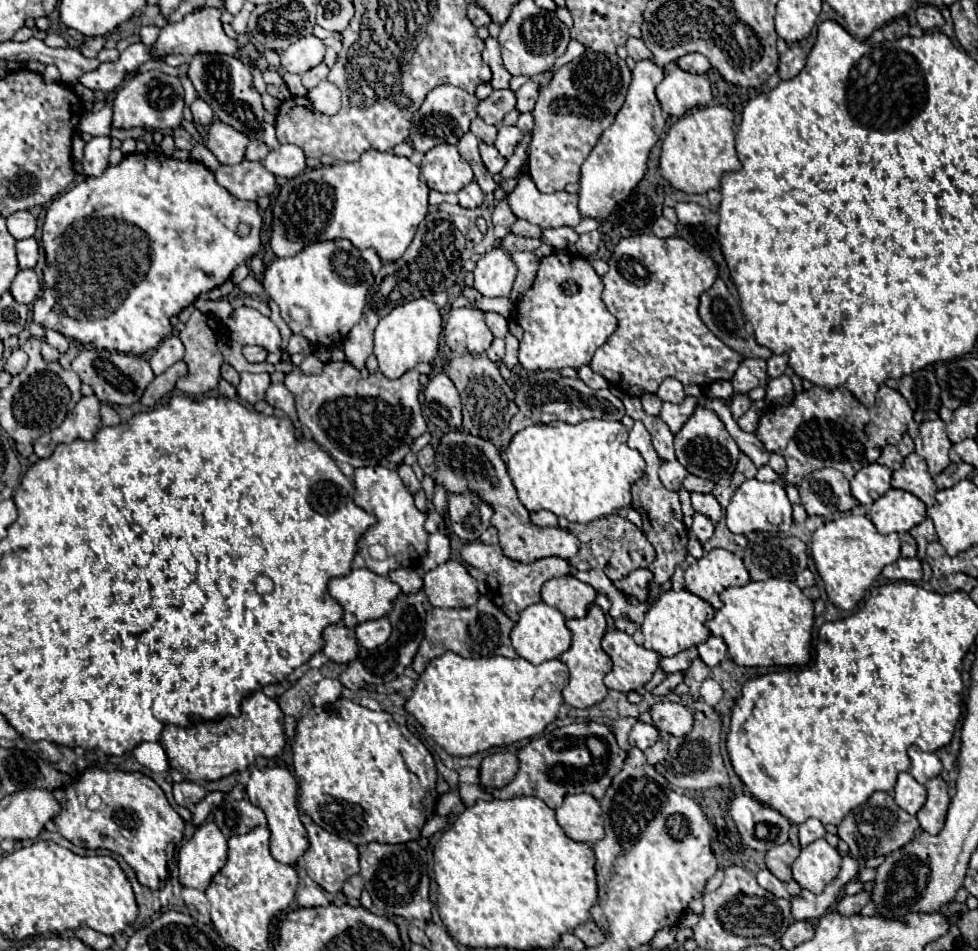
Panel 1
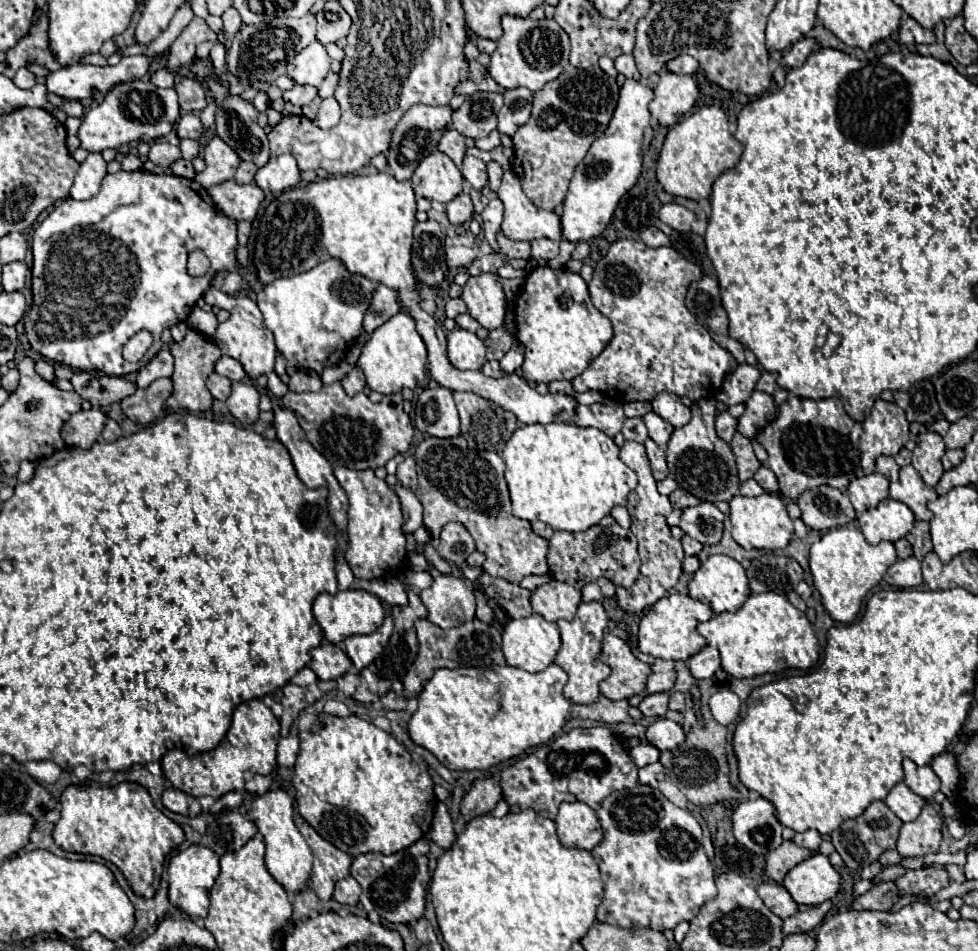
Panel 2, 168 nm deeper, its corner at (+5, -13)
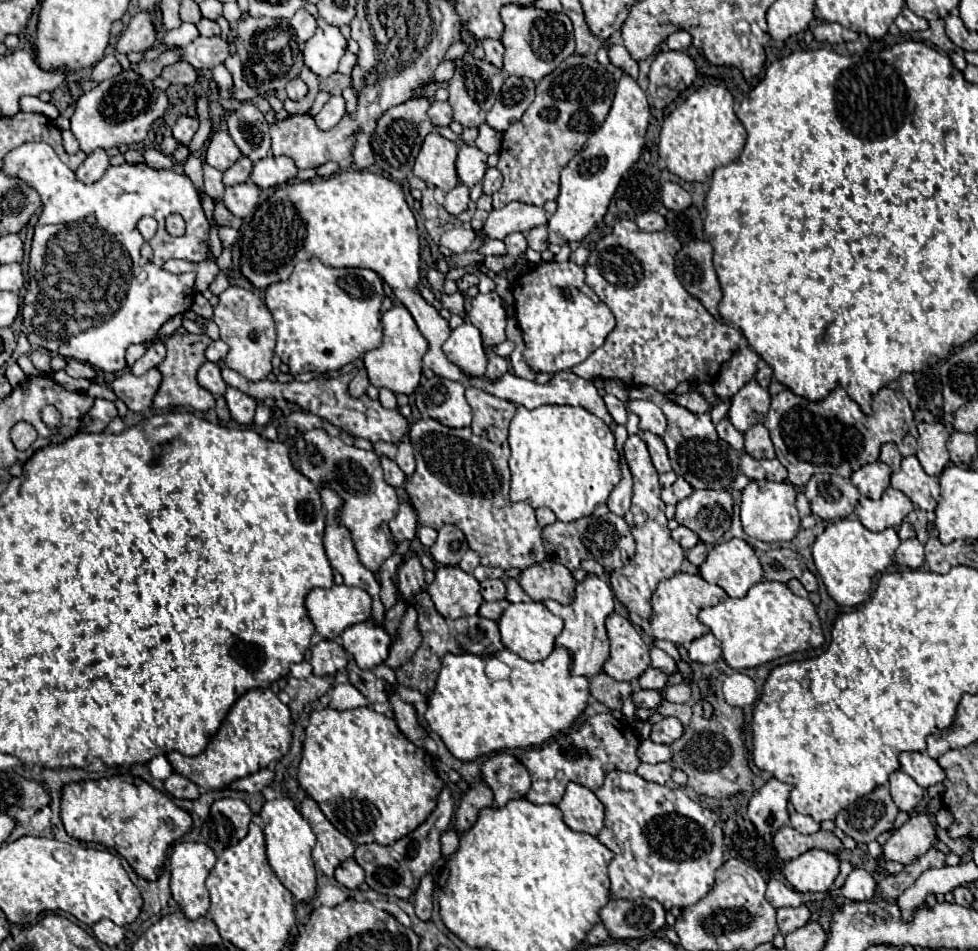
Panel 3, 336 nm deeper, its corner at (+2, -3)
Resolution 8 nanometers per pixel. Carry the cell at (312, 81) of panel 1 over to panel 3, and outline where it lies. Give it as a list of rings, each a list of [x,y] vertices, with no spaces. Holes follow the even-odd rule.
[[[294,78],[286,84],[286,92],[290,100],[302,100],[308,94],[308,86],[300,78]]]

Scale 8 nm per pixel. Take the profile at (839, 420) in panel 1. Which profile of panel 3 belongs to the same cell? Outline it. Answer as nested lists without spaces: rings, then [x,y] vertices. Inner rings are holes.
[[[788,388],[774,396],[764,426],[770,430],[776,458],[788,470],[788,482],[794,486],[804,486],[814,474],[820,472],[848,478],[860,466],[876,462],[882,444],[900,444],[908,434],[908,424],[914,416],[906,398],[898,390],[882,388],[874,396],[872,410],[872,416],[866,416],[842,388],[832,390],[822,402],[800,398]]]

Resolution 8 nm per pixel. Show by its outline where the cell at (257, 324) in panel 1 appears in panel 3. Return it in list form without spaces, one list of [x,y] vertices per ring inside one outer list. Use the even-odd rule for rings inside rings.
[[[230,286],[218,296],[218,304],[214,306],[214,322],[220,328],[220,338],[230,346],[224,362],[228,368],[236,370],[250,382],[264,380],[272,372],[272,354],[276,346],[276,328],[272,322],[272,314],[266,304],[250,290]]]

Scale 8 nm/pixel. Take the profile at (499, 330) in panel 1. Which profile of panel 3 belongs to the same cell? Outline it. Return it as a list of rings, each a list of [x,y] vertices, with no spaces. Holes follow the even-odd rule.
[[[456,292],[456,294],[442,294],[440,302],[442,302],[442,306],[444,306],[450,314],[464,316],[464,298],[462,298],[460,292]]]

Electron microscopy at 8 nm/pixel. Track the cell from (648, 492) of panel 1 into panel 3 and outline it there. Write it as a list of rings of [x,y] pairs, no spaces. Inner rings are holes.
[[[634,434],[634,436],[628,436],[628,440],[626,440],[626,444],[624,444],[624,454],[626,454],[626,462],[628,462],[628,466],[630,466],[632,478],[634,478],[634,486],[632,486],[632,506],[630,506],[630,512],[632,512],[634,516],[632,516],[632,522],[630,522],[630,516],[624,516],[624,520],[628,522],[630,532],[632,532],[632,536],[634,536],[636,554],[632,556],[632,560],[630,560],[626,566],[622,566],[622,568],[618,568],[618,570],[614,570],[614,572],[610,574],[610,586],[612,586],[614,594],[616,594],[616,598],[618,598],[628,610],[634,610],[640,618],[650,620],[650,618],[652,618],[650,596],[652,596],[652,592],[656,590],[656,584],[658,584],[660,580],[670,578],[670,576],[674,576],[674,574],[680,572],[680,564],[682,564],[682,560],[684,560],[684,550],[682,550],[682,546],[680,546],[676,540],[672,540],[672,536],[670,536],[668,520],[666,520],[666,516],[664,516],[664,508],[666,508],[666,506],[664,506],[664,502],[662,502],[662,498],[660,498],[658,472],[654,470],[654,464],[652,464],[652,460],[650,460],[650,454],[648,454],[648,448],[646,448],[646,442],[644,442],[640,436],[636,436],[636,434]]]

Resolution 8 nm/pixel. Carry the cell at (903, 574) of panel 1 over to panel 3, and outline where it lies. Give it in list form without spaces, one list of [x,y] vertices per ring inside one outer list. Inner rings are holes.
[[[918,538],[904,540],[896,550],[896,562],[900,566],[908,566],[912,570],[920,568],[924,564],[924,546],[918,542]]]

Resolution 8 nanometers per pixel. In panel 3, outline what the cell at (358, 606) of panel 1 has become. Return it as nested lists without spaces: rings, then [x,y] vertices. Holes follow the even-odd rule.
[[[332,586],[332,588],[312,588],[306,596],[306,612],[316,628],[316,632],[320,634],[320,638],[324,640],[338,640],[338,636],[354,624],[366,622],[370,618],[370,610],[372,610],[372,598],[368,596],[366,590],[362,588],[352,588],[352,586]]]

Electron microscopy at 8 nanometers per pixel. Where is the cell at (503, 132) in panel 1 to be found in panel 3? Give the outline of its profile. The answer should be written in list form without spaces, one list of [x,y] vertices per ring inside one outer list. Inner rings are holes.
[[[488,168],[484,174],[484,180],[482,180],[482,192],[492,196],[494,192],[500,190],[500,186],[502,186],[502,174],[496,168]]]

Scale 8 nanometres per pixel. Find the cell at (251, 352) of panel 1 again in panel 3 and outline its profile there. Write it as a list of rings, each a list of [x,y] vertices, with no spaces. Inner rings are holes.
[[[214,340],[214,342],[210,342],[210,346],[206,348],[206,358],[208,358],[210,362],[220,362],[226,354],[228,354],[228,346],[226,346],[226,342],[222,342],[222,340]]]

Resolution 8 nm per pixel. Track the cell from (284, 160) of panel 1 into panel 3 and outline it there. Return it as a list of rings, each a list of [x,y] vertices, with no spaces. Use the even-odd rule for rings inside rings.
[[[266,156],[254,164],[250,180],[258,188],[272,188],[272,186],[280,186],[280,184],[288,182],[290,178],[296,178],[296,172],[298,172],[298,168],[292,158]]]

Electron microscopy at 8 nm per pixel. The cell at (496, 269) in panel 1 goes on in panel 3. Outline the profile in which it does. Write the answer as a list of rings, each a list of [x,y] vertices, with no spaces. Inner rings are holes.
[[[496,292],[478,294],[476,298],[472,298],[472,310],[468,312],[468,320],[480,330],[486,352],[492,352],[500,342],[506,340],[506,312]]]

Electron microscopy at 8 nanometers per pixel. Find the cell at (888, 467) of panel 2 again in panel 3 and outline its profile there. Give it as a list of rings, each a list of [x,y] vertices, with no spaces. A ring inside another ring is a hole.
[[[884,444],[884,446],[882,446],[880,460],[882,460],[884,464],[888,464],[888,466],[892,468],[892,472],[898,472],[898,470],[900,470],[900,462],[902,462],[902,454],[898,452],[896,444]]]

